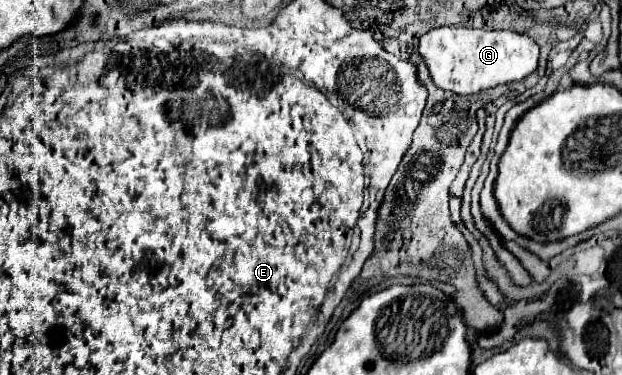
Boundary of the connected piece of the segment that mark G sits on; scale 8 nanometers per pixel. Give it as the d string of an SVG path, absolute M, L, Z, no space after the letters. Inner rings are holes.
M437 27L421 37L419 55L437 87L457 95L471 95L495 85L525 79L537 69L539 45L531 37L515 31Z

